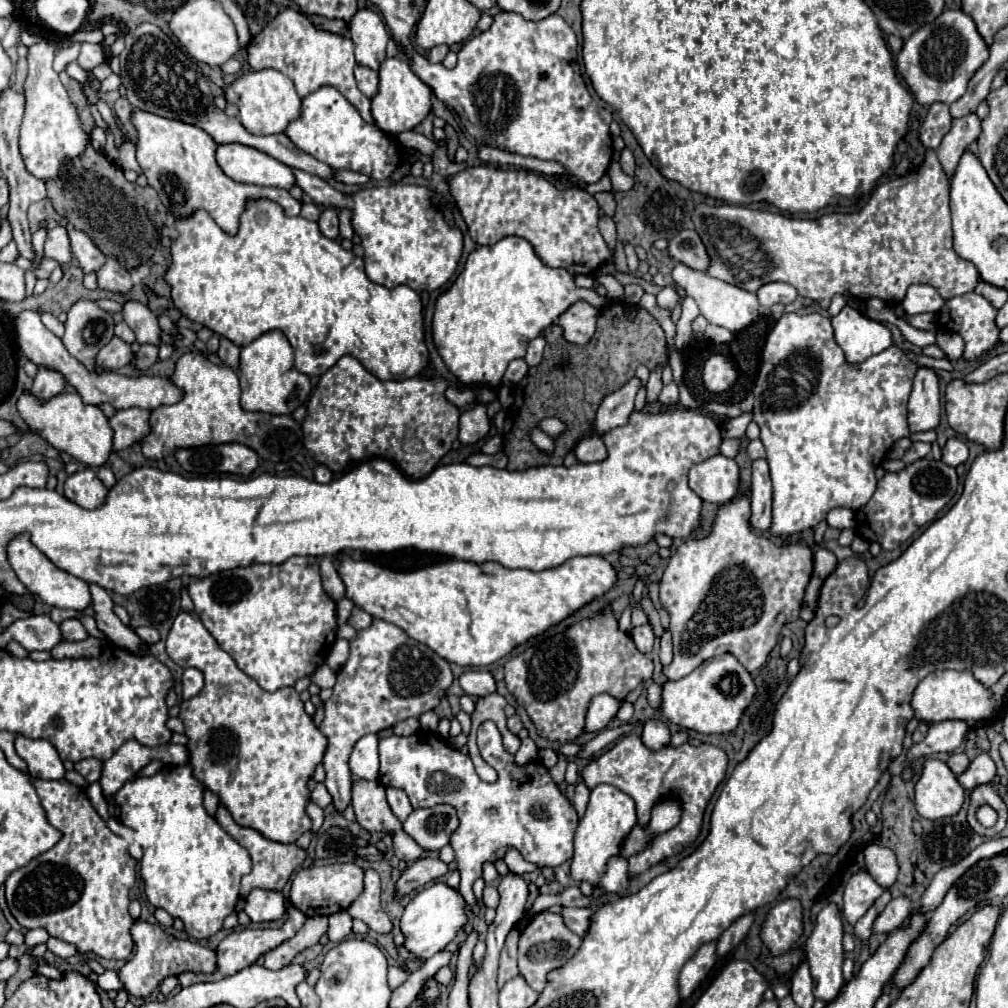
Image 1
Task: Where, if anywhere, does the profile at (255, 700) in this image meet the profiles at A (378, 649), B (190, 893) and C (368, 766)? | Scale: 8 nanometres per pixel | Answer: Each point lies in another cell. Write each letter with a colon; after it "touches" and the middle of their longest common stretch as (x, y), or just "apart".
A: touches (326, 743)
B: touches (196, 777)
C: apart

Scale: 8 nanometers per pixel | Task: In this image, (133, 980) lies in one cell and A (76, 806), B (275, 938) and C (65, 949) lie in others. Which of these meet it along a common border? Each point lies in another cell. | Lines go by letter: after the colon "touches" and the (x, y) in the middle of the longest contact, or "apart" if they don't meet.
A: touches (133, 941)
B: touches (202, 971)
C: apart

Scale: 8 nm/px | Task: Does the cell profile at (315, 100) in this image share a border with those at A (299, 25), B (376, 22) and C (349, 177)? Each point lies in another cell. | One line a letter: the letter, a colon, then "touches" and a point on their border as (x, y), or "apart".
A: touches (345, 99)
B: apart
C: touches (353, 171)

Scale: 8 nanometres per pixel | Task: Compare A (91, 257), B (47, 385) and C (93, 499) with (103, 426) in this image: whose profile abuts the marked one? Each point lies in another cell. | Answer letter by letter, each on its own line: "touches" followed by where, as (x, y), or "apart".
A: apart
B: touches (49, 398)
C: touches (88, 466)

